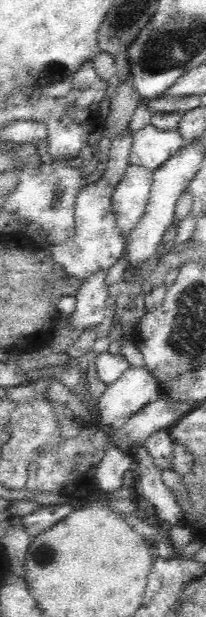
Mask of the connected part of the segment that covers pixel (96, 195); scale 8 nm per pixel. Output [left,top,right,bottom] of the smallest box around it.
[47,130,133,280]

